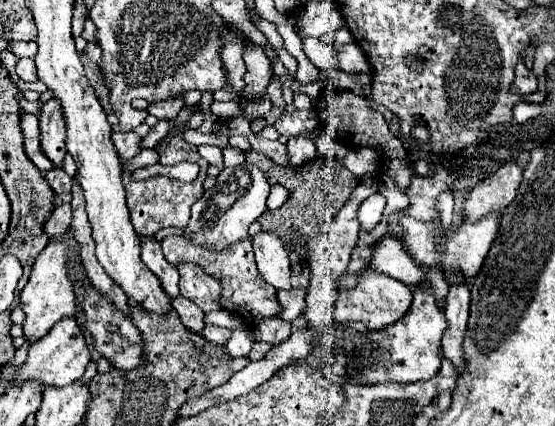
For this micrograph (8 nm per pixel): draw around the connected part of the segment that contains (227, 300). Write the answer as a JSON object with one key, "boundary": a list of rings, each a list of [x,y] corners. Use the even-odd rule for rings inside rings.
{"boundary":[[[251,239],[239,241],[237,245],[229,245],[229,249],[221,249],[221,253],[211,253],[211,249],[197,249],[197,247],[163,247],[163,255],[169,263],[177,265],[179,261],[189,261],[205,269],[205,273],[219,279],[221,291],[221,307],[239,315],[247,325],[255,325],[261,317],[277,317],[281,307],[277,301],[277,289],[269,285],[257,271]]]}

